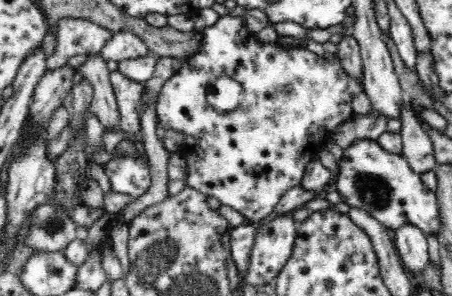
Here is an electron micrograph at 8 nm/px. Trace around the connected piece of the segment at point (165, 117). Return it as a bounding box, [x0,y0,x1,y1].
[156,16,364,224]

